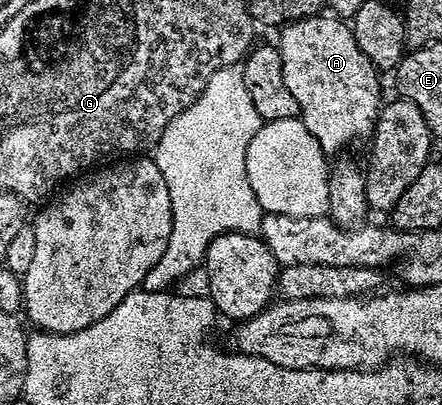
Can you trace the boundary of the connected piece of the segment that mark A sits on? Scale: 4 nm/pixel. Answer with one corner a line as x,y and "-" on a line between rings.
335,16
324,17
307,18
283,27
278,49
284,61
286,86
298,100
303,122
324,150
333,152
377,129
382,111
381,75
358,46
351,25

